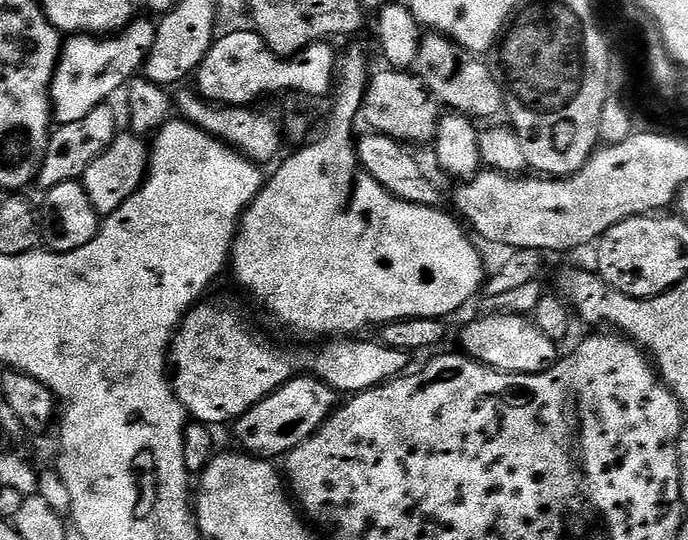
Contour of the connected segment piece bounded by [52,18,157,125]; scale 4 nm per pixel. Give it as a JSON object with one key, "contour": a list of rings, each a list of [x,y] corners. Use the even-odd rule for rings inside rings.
{"contour":[[[152,18],[129,20],[125,28],[115,34],[108,34],[101,38],[96,34],[72,34],[63,41],[60,50],[60,61],[56,63],[56,72],[52,75],[52,115],[57,125],[66,122],[78,122],[78,118],[86,118],[90,110],[99,104],[111,101],[116,91],[123,89],[143,69],[148,61],[150,50],[154,46],[157,21]]]}

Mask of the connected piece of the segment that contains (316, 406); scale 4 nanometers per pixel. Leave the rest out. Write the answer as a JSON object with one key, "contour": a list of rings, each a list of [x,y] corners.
{"contour":[[[311,374],[293,376],[235,421],[236,440],[240,443],[237,445],[253,456],[287,457],[288,453],[302,446],[306,438],[313,436],[328,421],[339,400],[339,395],[324,380]]]}

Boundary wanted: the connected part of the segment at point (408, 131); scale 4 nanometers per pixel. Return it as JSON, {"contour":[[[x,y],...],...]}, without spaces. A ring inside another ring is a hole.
{"contour":[[[385,70],[386,72],[371,73],[368,88],[364,91],[364,106],[362,109],[362,120],[368,123],[367,127],[373,132],[380,132],[384,136],[389,136],[399,140],[409,146],[424,144],[435,141],[436,128],[440,124],[442,108],[432,94],[428,91],[427,86],[420,78],[408,70]]]}

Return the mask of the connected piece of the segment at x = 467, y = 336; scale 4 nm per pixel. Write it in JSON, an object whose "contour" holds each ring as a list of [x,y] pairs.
{"contour":[[[496,312],[493,316],[480,316],[466,325],[461,336],[461,348],[479,364],[497,368],[510,374],[538,374],[551,368],[558,359],[557,341],[546,338],[542,330],[527,315],[515,316],[512,312]]]}

